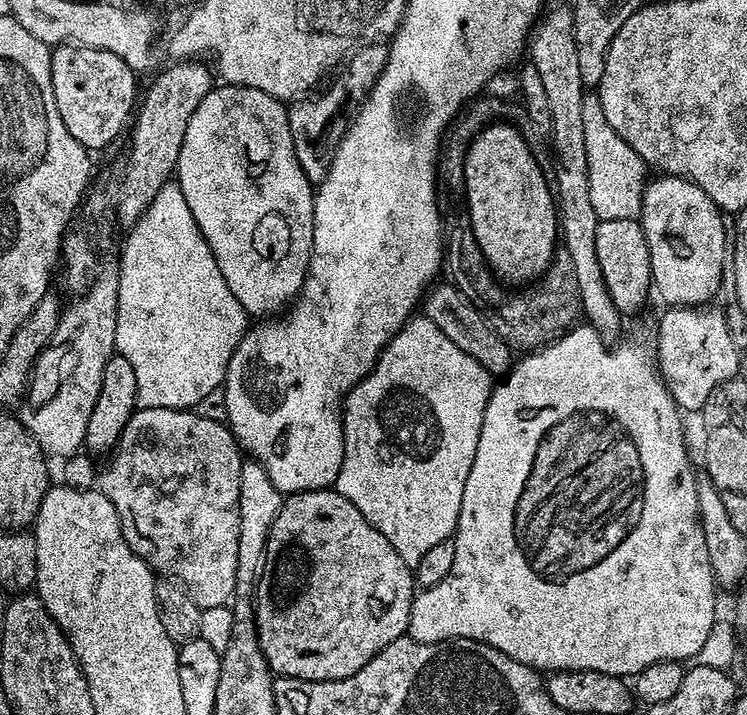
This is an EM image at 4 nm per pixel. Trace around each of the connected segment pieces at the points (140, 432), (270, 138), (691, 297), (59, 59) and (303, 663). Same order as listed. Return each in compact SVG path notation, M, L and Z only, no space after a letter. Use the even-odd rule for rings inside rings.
M137 407L110 459L98 488L114 506L130 550L145 560L153 573L179 583L200 609L227 605L236 594L238 478L242 478L244 465L242 449L227 423L202 418L187 408Z
M225 83L213 86L198 102L198 110L190 114L174 180L214 254L214 262L218 262L218 270L222 270L222 278L226 278L226 286L230 286L230 294L238 298L249 317L283 313L300 295L314 246L314 184L294 154L288 108L257 88Z
M663 174L657 175L655 178L657 180L652 178L647 181L644 188L644 197L642 198L641 212L638 217L642 230L646 234L646 246L650 246L650 266L652 267L652 282L655 295L660 295L665 300L663 303L673 308L691 308L695 310L701 306L711 305L715 301L712 299L715 298L716 291L719 290L724 276L726 280L726 257L730 252L730 236L724 233L725 213L721 212L718 205L694 182L684 180L680 176L665 176Z
M58 44L51 49L52 85L58 114L66 122L66 130L83 148L95 150L112 144L120 131L129 127L138 104L137 73L118 54L87 48L81 44Z
M327 488L291 493L274 518L264 564L256 578L254 607L262 654L276 676L299 680L350 678L390 642L407 633L413 595L413 569L398 558L398 550L384 535L362 518L354 502Z

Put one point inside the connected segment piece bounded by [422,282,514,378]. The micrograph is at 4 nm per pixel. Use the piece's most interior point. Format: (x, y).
(470, 329)

